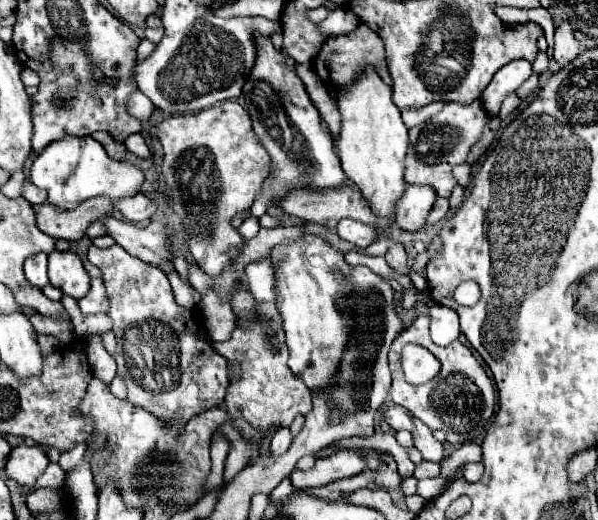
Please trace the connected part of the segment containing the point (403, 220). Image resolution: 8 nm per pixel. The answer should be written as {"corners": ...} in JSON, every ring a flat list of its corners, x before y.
{"corners":[[408,184,402,200,396,206,396,224,402,230,418,232,426,226,426,216,436,200,436,192,430,186]]}

